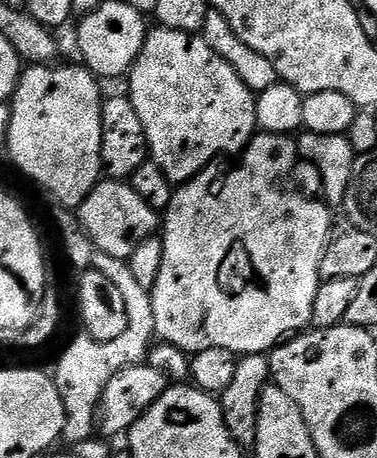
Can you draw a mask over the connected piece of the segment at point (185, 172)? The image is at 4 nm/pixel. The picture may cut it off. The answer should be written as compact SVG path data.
M154 27L145 37L145 45L141 47L137 61L128 73L129 89L127 95L135 106L135 114L139 114L139 122L143 122L143 130L147 134L149 155L151 159L167 174L167 178L175 186L199 175L208 164L218 159L220 152L240 154L249 146L258 131L257 102L255 93L235 74L233 67L212 48L204 35L191 32L180 32L170 28Z

